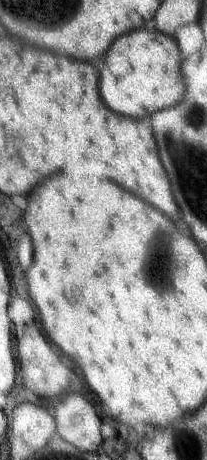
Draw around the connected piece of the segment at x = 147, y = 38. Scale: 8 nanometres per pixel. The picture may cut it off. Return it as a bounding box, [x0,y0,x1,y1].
[98,30,186,120]

